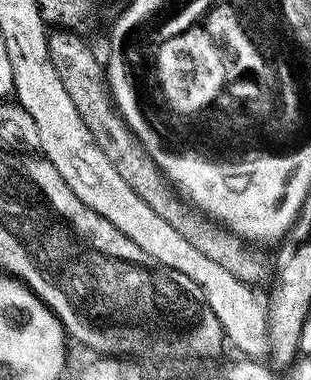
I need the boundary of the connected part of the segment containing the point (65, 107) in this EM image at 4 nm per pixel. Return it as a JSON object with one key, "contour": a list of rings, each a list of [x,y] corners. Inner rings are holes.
{"contour":[[[71,101],[24,102],[21,106],[36,123],[39,149],[43,157],[56,167],[76,198],[111,222],[116,230],[132,239],[154,261],[190,278],[201,289],[203,300],[216,314],[231,346],[233,344],[239,351],[238,354],[245,359],[259,361],[260,348],[266,350],[270,347],[267,324],[269,295],[253,285],[240,282],[224,266],[205,257],[192,242],[136,195],[128,182],[117,173],[112,162],[109,162],[103,148],[96,142],[95,136]]]}

